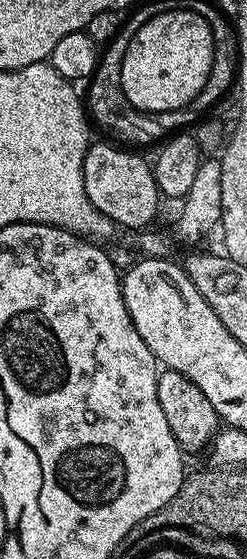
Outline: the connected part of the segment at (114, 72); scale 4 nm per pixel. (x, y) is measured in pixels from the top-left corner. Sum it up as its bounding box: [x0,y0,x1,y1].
[85,57,203,148]

